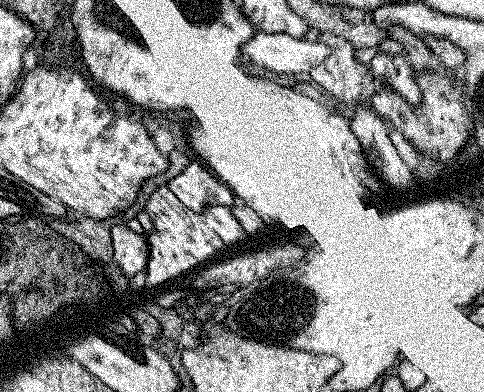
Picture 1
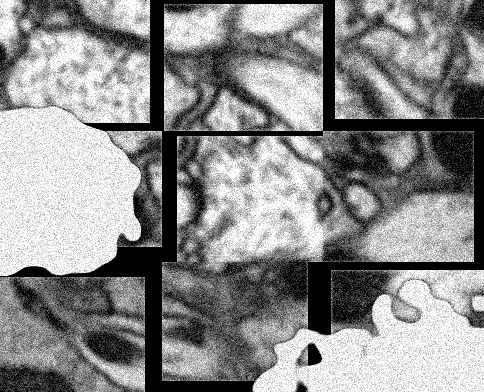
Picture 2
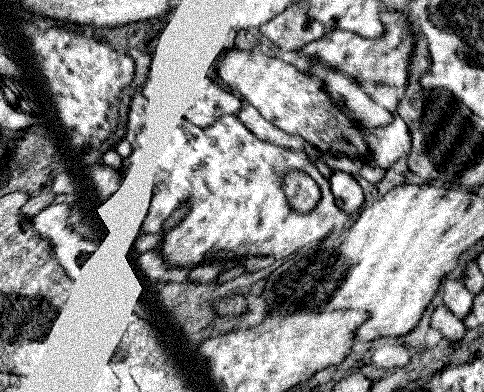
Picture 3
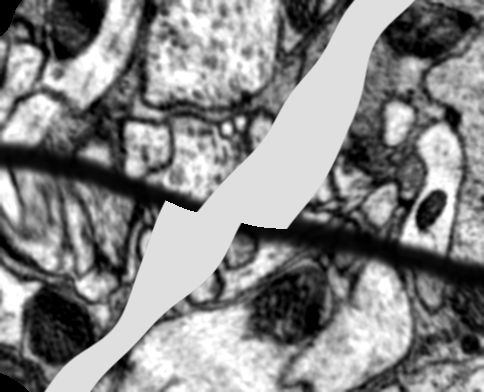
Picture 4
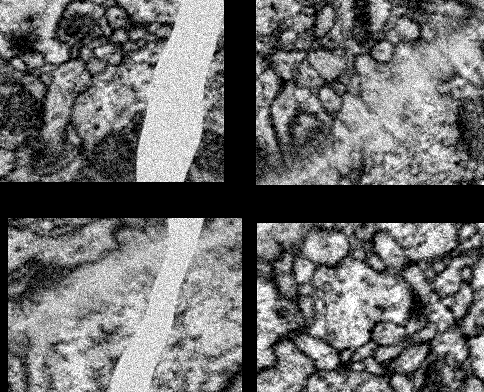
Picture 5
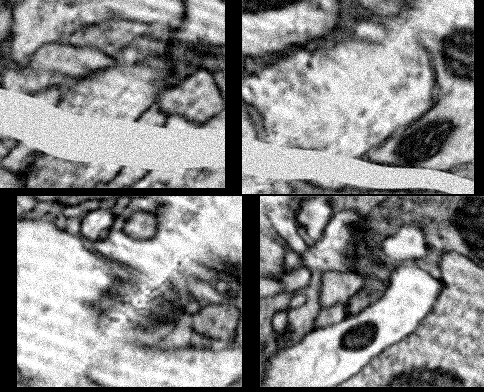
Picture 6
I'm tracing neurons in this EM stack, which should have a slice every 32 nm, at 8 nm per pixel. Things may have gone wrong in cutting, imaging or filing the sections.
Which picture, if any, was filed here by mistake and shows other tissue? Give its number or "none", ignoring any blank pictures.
5

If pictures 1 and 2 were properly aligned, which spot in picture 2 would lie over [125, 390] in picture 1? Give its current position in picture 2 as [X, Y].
[190, 376]

